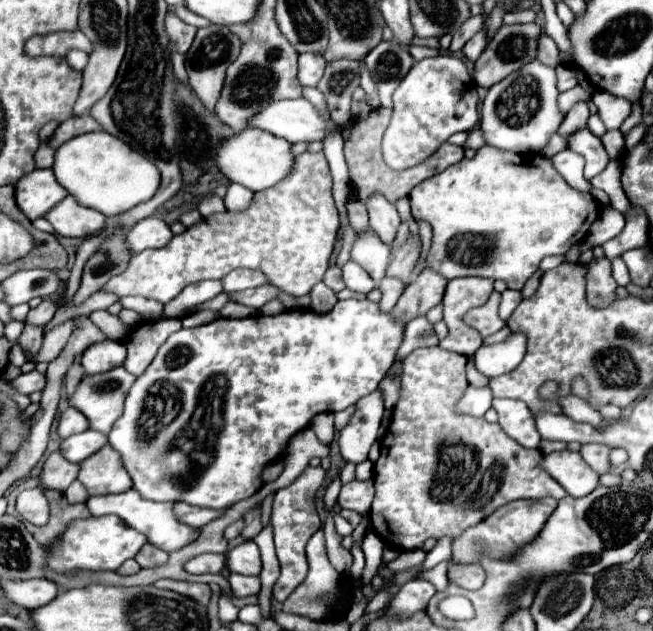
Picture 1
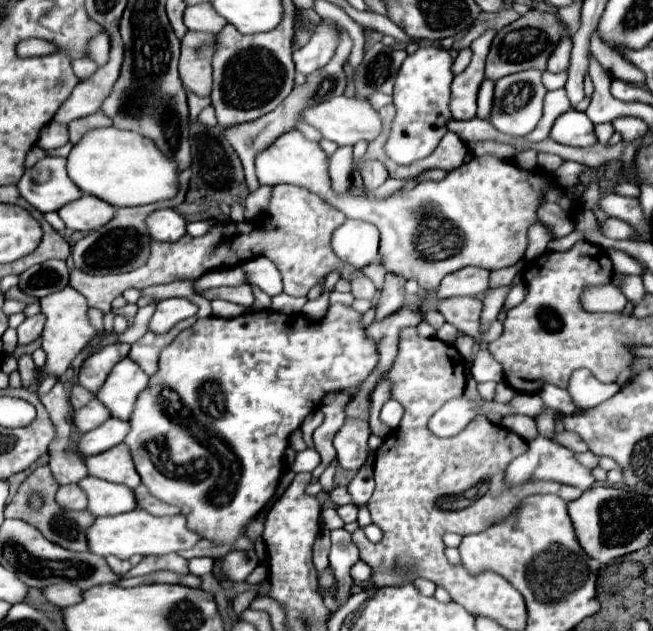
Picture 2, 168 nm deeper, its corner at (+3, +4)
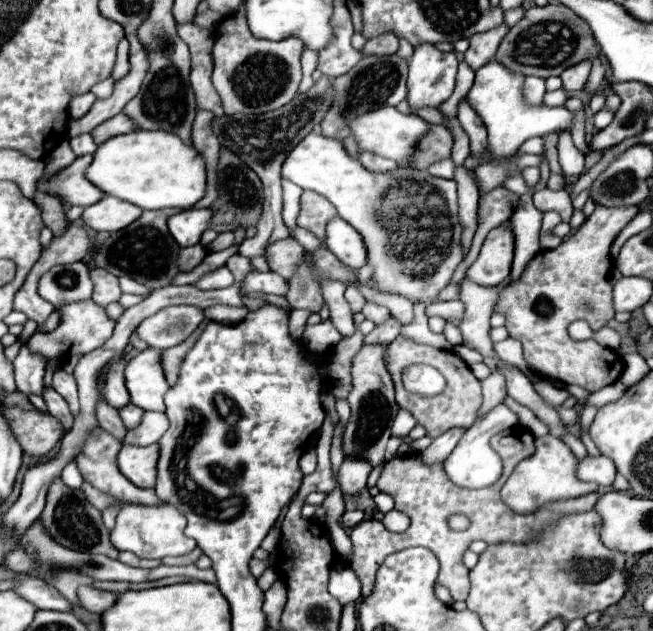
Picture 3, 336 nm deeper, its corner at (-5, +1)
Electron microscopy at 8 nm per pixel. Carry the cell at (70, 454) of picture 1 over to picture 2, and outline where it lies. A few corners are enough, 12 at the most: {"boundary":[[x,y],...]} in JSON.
{"boundary":[[108,419],[80,439],[84,455],[96,455],[120,445],[128,421]]}

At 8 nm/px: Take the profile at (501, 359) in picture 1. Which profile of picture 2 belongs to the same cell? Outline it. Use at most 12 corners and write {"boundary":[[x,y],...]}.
{"boundary":[[486,349],[472,367],[476,383],[500,383],[500,363]]}

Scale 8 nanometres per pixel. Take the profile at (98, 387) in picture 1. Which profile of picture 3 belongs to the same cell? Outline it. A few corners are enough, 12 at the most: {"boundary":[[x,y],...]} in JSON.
{"boundary":[[146,348],[126,366],[130,404],[162,412],[170,388],[160,352]]}

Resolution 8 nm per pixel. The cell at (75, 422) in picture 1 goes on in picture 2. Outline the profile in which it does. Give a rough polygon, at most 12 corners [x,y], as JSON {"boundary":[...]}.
{"boundary":[[94,397],[76,411],[78,431],[92,431],[108,421],[108,407]]}

